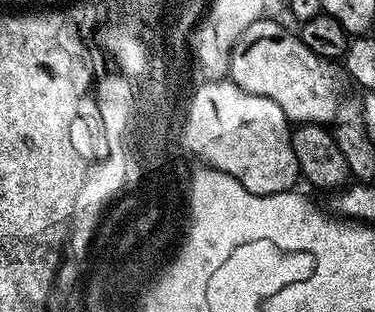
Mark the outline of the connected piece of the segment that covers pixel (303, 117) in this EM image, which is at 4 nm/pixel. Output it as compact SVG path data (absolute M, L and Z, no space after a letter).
M265 17L254 21L254 25L241 31L236 38L228 59L227 74L231 82L246 89L246 93L264 95L274 101L293 124L335 120L338 94L332 84L332 71L328 68L331 66L315 55L299 34L291 35L286 28L271 23L270 19Z

